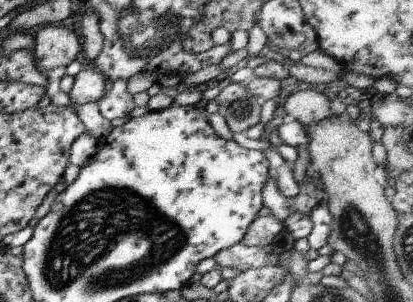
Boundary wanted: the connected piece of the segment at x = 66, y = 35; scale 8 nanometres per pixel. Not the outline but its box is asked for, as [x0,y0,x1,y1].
[33,25,81,72]

